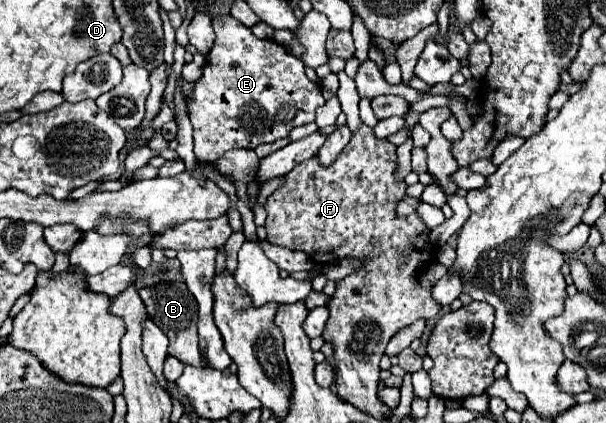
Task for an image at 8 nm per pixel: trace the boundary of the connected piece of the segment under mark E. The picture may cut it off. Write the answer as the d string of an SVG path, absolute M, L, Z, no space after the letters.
M215 16L215 44L207 54L203 76L193 82L193 94L187 102L193 124L195 158L199 162L217 162L225 152L235 148L257 148L265 142L285 138L291 128L315 120L315 110L325 104L321 88L305 76L305 66L287 48L271 39L259 39L233 16Z

